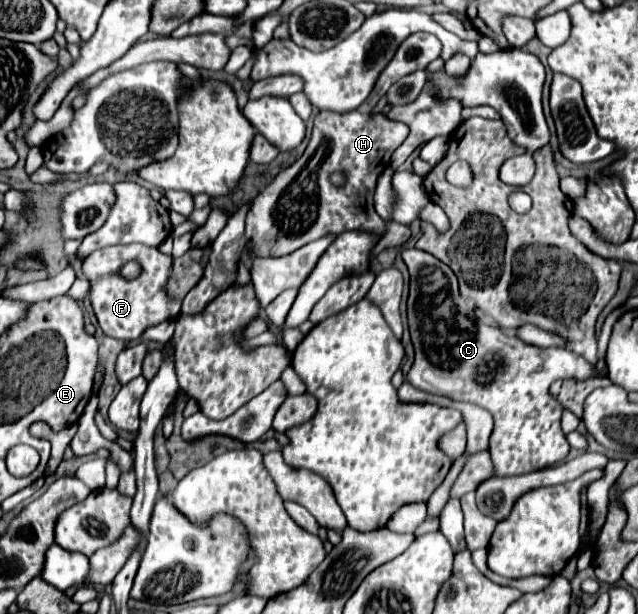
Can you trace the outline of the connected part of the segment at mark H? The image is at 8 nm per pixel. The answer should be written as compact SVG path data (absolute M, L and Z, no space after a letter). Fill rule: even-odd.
M413 33L409 35L401 47L397 49L393 61L381 73L377 81L377 89L373 89L373 97L361 105L361 109L355 109L353 113L319 113L315 117L315 131L311 135L311 141L305 149L305 153L287 169L283 169L267 187L265 191L251 203L251 209L245 219L245 239L247 239L247 249L253 251L257 257L283 257L293 253L295 249L327 235L327 233L343 233L349 229L363 229L363 231L373 231L377 235L383 235L385 231L385 221L375 213L373 209L373 191L377 185L377 177L389 167L389 157L391 153L405 141L409 135L409 127L405 123L393 121L381 113L373 113L377 101L387 93L387 89L399 81L403 75L409 75L417 69L425 69L431 61L435 61L441 53L441 41L431 35L431 33ZM333 173L345 173L345 183L335 185L331 181Z

